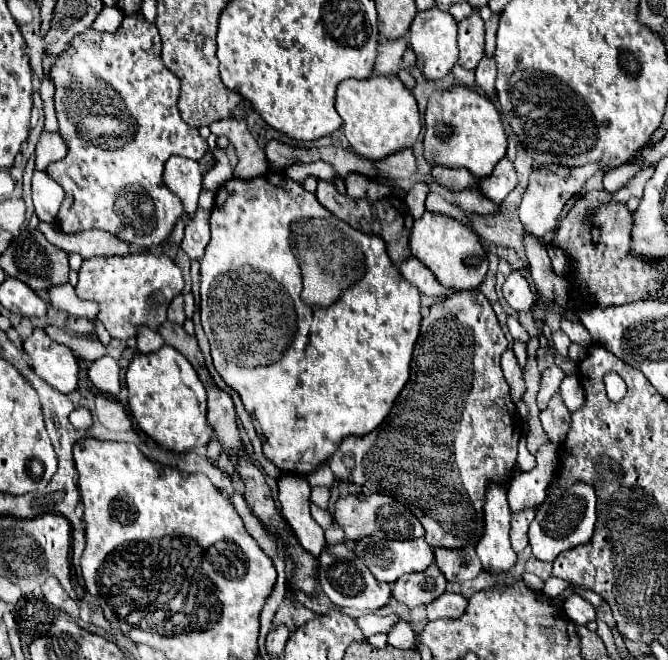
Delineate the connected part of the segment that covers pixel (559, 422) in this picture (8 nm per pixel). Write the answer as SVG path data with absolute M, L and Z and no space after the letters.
M559 393L553 395L553 399L549 401L549 407L539 413L539 419L541 419L541 427L545 429L549 441L555 445L561 445L571 425L571 413L565 407Z

